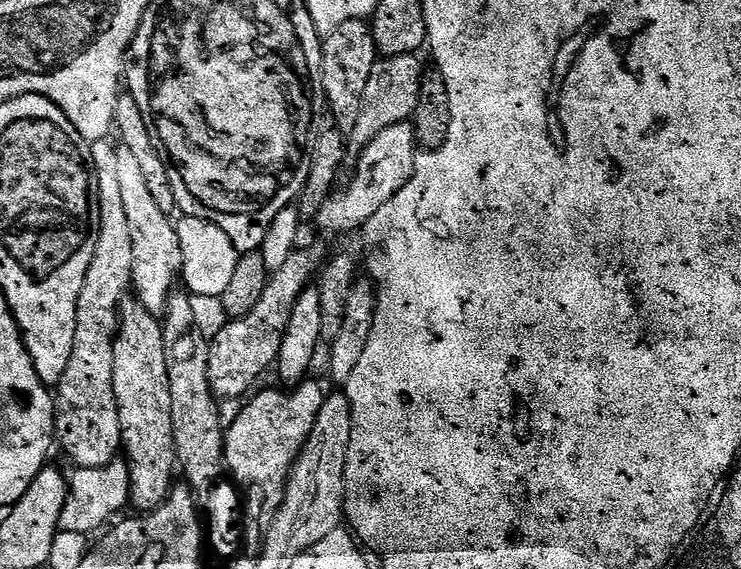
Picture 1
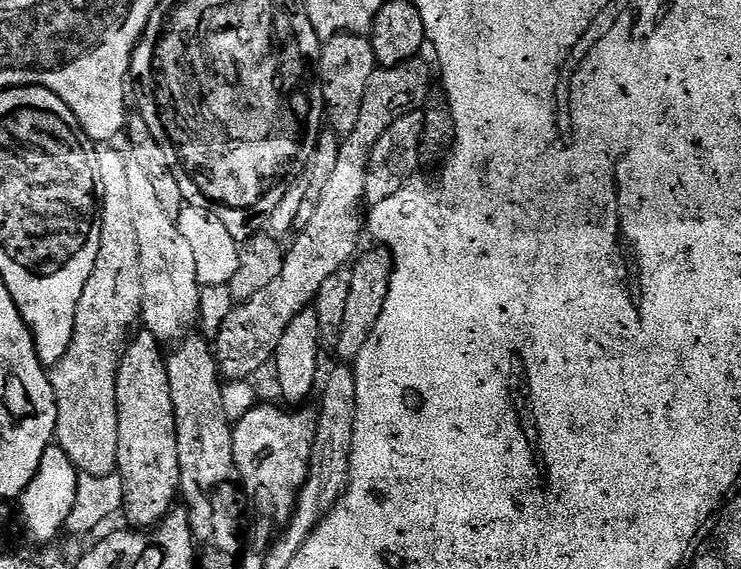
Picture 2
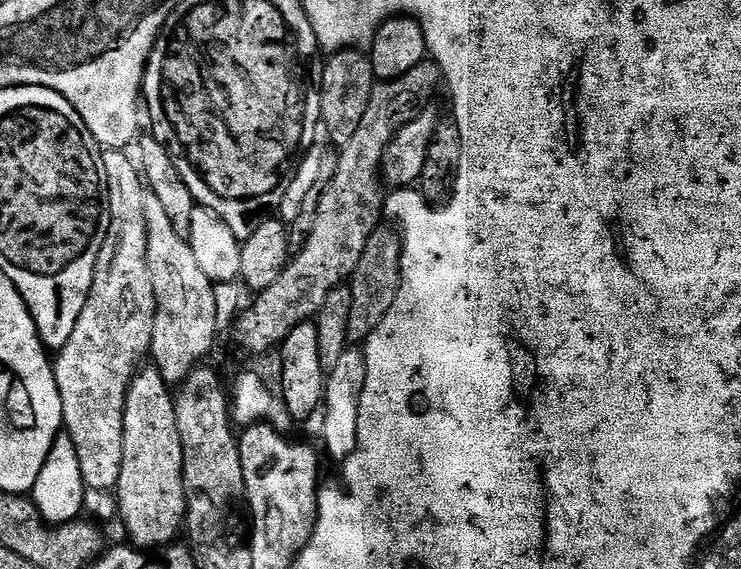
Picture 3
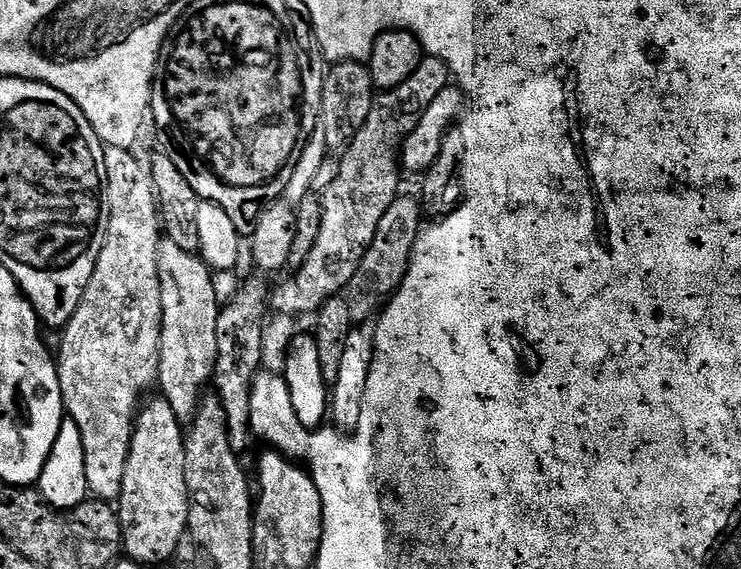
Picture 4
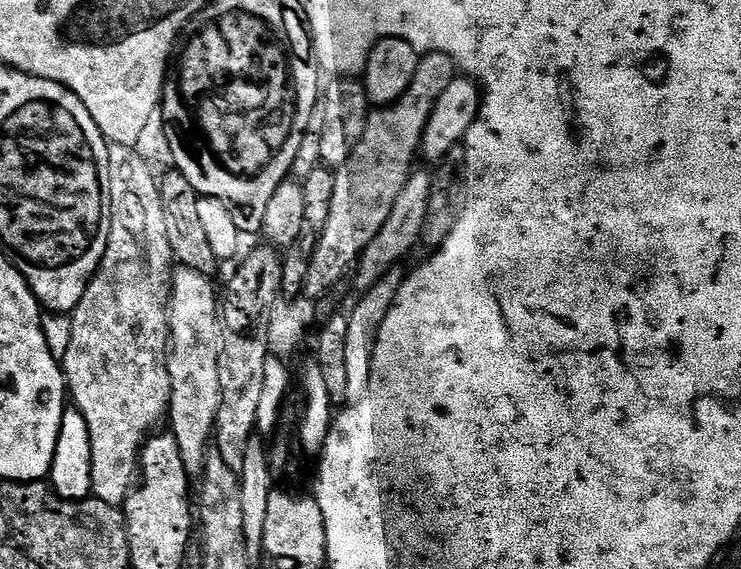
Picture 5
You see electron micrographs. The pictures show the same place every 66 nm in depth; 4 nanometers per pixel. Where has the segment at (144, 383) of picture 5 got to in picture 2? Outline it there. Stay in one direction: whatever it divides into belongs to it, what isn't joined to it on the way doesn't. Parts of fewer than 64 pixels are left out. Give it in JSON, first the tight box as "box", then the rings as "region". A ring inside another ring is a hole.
{"box":[50,153,144,475],"region":[[[118,153],[101,155],[102,170],[102,242],[98,246],[98,262],[94,262],[94,270],[90,274],[90,282],[86,282],[86,290],[82,290],[82,298],[78,302],[78,310],[74,318],[74,338],[70,342],[70,350],[51,369],[50,379],[56,395],[55,443],[74,462],[77,473],[86,475],[110,475],[117,471],[118,462],[118,406],[116,405],[116,379],[120,357],[130,339],[128,327],[141,319],[144,310],[144,291],[142,290],[142,270],[138,254],[138,233],[134,230],[134,206],[130,204],[130,178],[128,164]]]}

